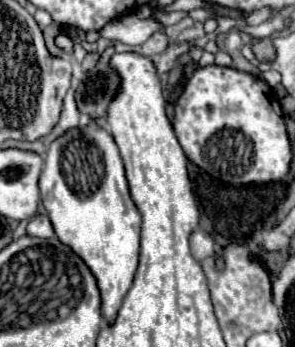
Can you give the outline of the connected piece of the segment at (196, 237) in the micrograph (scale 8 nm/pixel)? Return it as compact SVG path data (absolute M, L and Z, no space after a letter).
M196 229L190 235L190 249L192 249L192 255L198 261L202 261L202 259L206 259L206 257L210 257L214 253L214 239L210 237L210 233Z

